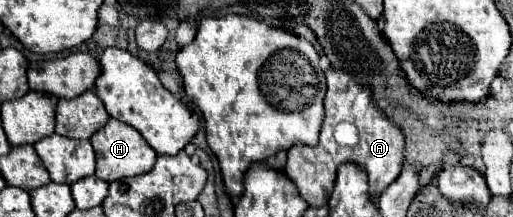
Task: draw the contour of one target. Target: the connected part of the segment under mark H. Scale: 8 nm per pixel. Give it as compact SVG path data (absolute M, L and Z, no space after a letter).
M110 118L108 124L90 138L90 142L96 152L96 176L106 182L148 172L154 166L156 156L158 156L154 152L154 148L150 148L150 144L146 144L146 140L142 138L142 134L136 128L122 124L120 120L114 120L114 118Z

